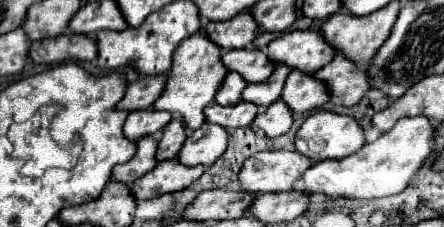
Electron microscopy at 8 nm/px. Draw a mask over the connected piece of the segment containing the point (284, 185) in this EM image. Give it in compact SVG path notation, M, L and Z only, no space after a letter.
M262 151L258 155L252 155L242 165L242 171L238 175L238 181L242 185L242 191L248 193L278 193L278 191L292 191L296 185L296 179L302 177L302 173L312 165L308 157L302 157L298 151Z

